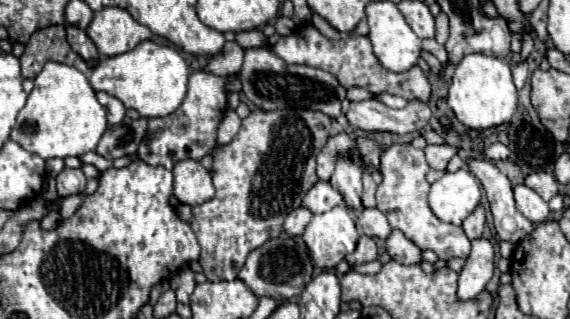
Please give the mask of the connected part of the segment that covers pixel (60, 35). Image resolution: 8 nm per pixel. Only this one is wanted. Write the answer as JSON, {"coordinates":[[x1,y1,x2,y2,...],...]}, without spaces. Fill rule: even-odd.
{"coordinates":[[48,26,30,36,24,54,20,56,22,76,34,78,50,60,62,62,66,66,74,66,80,72,90,74,90,66,76,52,72,52,70,44,66,42,64,26]]}

